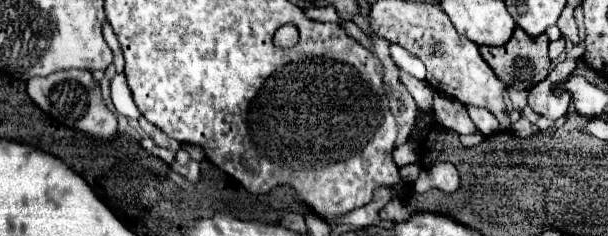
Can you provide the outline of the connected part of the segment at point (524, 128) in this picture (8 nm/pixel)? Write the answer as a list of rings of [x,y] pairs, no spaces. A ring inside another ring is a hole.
[[[521,118],[519,122],[515,122],[511,128],[513,128],[513,132],[517,136],[523,136],[523,138],[529,138],[529,136],[533,136],[533,134],[539,132],[539,128],[535,124],[531,124],[529,120],[525,120],[525,118]]]

